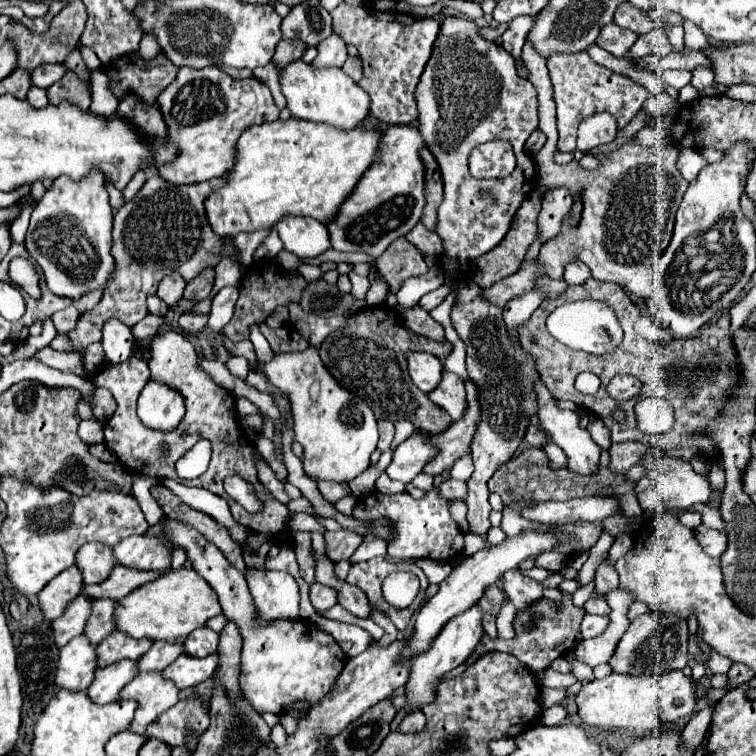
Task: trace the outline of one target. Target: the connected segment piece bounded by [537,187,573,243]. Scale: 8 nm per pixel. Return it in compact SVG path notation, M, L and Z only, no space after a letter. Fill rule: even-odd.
M555 187L543 201L543 209L539 213L539 227L541 227L541 241L545 243L547 239L555 237L559 233L559 225L563 219L563 213L567 213L573 205L571 195L563 187Z

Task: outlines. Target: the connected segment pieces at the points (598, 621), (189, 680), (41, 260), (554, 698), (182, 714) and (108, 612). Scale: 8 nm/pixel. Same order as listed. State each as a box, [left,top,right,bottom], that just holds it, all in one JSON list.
[[581,615,609,639],[163,653,219,691],[25,173,115,299],[541,687,567,713],[145,695,209,749],[85,599,119,643]]

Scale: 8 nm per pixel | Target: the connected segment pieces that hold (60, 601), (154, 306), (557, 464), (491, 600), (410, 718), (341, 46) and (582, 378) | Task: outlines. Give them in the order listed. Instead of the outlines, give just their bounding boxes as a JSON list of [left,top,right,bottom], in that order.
[[39,567,83,621],[147,295,169,317],[543,441,567,470],[479,585,505,615],[398,712,426,733],[313,31,347,67],[575,371,601,390]]

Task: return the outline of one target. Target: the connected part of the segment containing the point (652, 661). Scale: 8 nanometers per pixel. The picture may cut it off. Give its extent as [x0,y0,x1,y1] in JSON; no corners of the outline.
[609,613,689,675]

